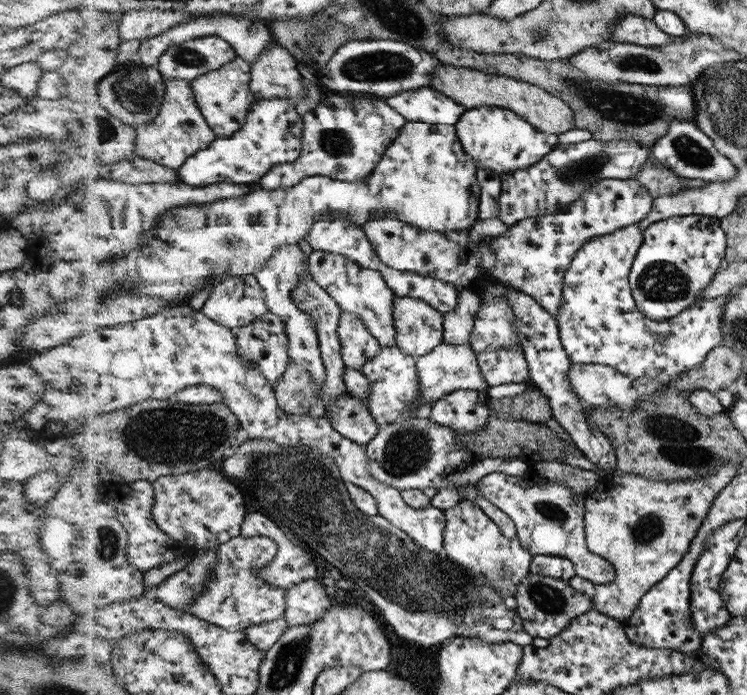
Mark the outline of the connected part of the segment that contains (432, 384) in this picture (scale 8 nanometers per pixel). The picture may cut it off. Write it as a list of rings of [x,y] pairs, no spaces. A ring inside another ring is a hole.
[[[439,344],[432,352],[416,358],[417,374],[420,380],[422,403],[416,409],[410,411],[409,418],[414,419],[428,413],[430,406],[440,400],[442,396],[449,395],[458,390],[488,391],[488,384],[481,376],[480,364],[477,360],[477,352],[470,344],[455,345]]]

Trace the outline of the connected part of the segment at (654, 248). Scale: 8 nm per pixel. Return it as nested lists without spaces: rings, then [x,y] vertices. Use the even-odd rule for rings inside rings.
[[[701,214],[673,216],[650,224],[644,231],[642,245],[632,264],[629,285],[632,286],[632,293],[641,314],[649,320],[666,321],[681,315],[686,308],[698,302],[702,292],[712,283],[714,276],[724,264],[728,233],[721,227],[721,218]]]

